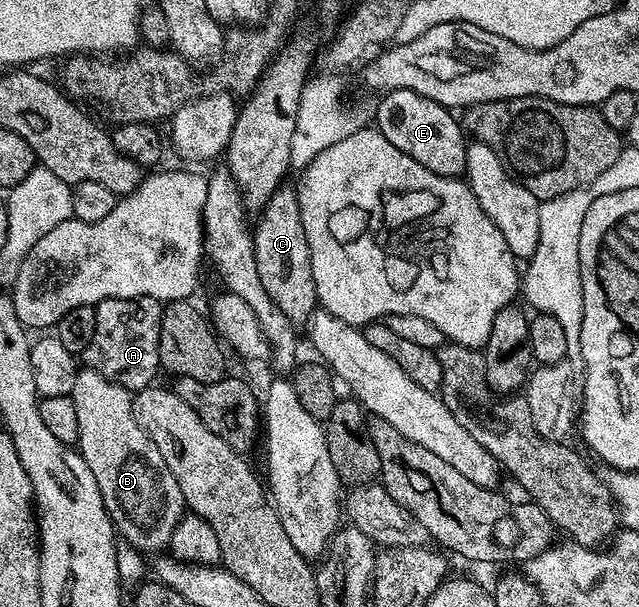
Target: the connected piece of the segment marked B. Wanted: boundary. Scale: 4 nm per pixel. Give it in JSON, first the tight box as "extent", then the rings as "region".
{"extent":[70,368,185,556],"region":[[[83,368],[78,371],[70,397],[73,408],[77,408],[77,449],[83,455],[85,464],[89,464],[89,472],[93,472],[97,488],[101,488],[103,503],[118,537],[124,538],[133,548],[147,556],[166,551],[171,545],[177,524],[184,516],[185,503],[177,479],[165,464],[165,456],[161,456],[157,444],[153,444],[153,440],[139,427],[137,420],[133,420],[132,391],[121,388],[121,384],[113,384],[113,380],[105,380],[105,376],[101,376],[96,370]]]}

